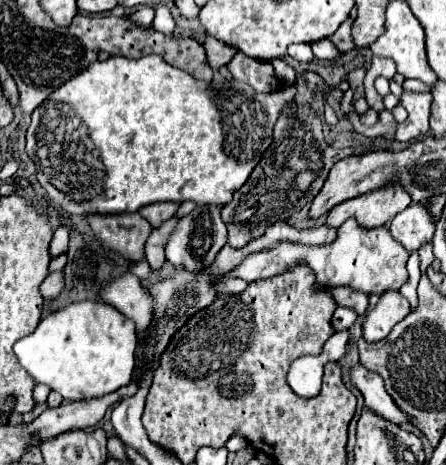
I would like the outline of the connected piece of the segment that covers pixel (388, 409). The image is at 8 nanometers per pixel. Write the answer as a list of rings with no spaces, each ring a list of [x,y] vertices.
[[[361,364],[359,366],[353,366],[353,372],[351,372],[351,380],[353,384],[363,392],[365,396],[365,404],[371,412],[383,416],[385,420],[391,420],[393,424],[399,424],[399,426],[407,426],[411,422],[411,416],[405,414],[395,402],[393,398],[387,394],[385,386],[383,386],[383,380],[379,374],[375,372],[369,372],[365,370]]]

